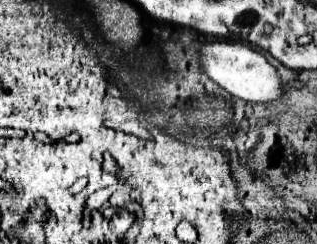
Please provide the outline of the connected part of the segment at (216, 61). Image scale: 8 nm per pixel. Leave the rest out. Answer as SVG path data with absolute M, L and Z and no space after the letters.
M213 41L213 43L205 43L197 55L199 55L201 69L207 73L207 77L215 81L221 89L231 93L233 97L239 97L251 103L263 103L263 101L273 101L281 95L281 77L275 71L275 67L269 65L259 51L251 49L245 43Z

